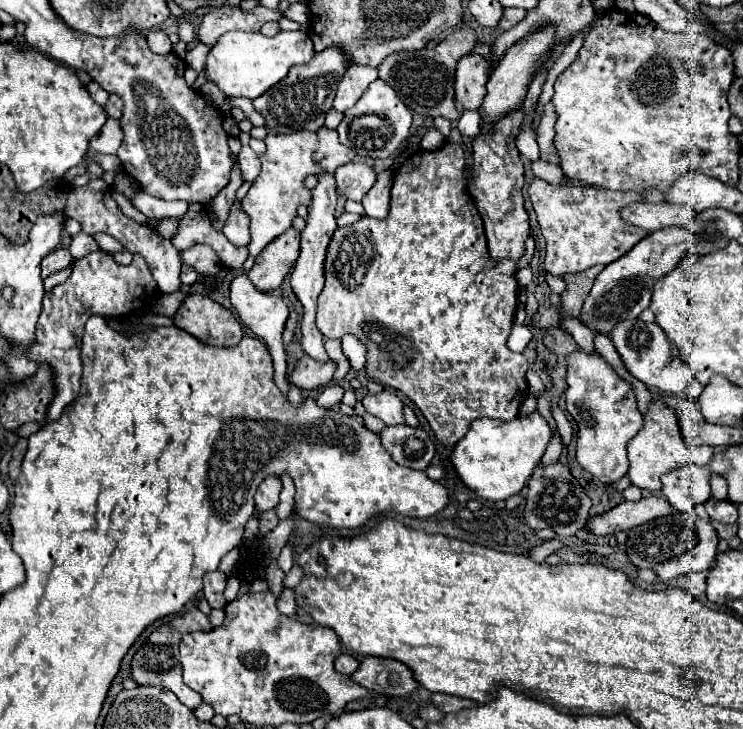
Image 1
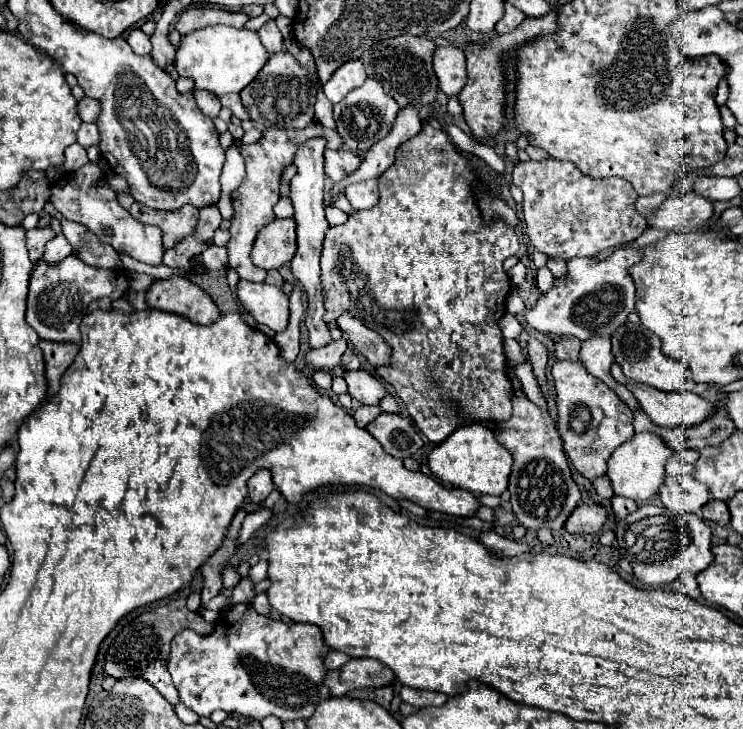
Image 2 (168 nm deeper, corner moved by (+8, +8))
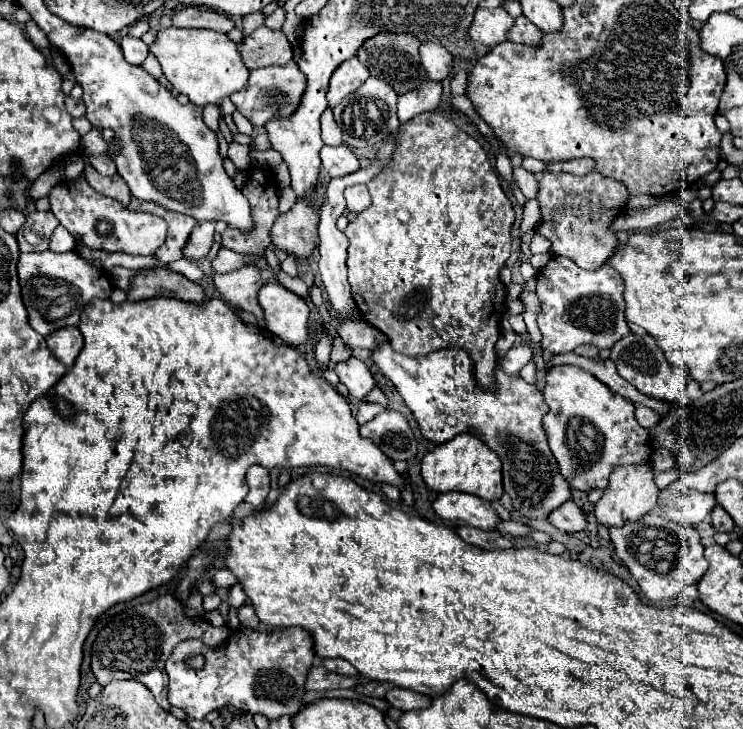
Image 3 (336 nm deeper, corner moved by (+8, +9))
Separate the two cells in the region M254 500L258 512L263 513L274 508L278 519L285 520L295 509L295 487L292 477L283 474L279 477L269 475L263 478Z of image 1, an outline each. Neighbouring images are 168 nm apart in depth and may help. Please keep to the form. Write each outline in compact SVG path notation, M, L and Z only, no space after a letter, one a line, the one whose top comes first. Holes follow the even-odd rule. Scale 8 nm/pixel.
M283 474L279 476L280 481L283 484L283 488L279 495L279 504L275 508L276 514L280 521L285 520L286 517L294 511L295 506L295 487L293 484L293 479L290 475Z
M269 475L262 479L262 483L258 485L255 500L255 508L258 512L266 512L266 510L272 510L277 508L279 504L280 491L283 488L283 484L280 478L275 475Z

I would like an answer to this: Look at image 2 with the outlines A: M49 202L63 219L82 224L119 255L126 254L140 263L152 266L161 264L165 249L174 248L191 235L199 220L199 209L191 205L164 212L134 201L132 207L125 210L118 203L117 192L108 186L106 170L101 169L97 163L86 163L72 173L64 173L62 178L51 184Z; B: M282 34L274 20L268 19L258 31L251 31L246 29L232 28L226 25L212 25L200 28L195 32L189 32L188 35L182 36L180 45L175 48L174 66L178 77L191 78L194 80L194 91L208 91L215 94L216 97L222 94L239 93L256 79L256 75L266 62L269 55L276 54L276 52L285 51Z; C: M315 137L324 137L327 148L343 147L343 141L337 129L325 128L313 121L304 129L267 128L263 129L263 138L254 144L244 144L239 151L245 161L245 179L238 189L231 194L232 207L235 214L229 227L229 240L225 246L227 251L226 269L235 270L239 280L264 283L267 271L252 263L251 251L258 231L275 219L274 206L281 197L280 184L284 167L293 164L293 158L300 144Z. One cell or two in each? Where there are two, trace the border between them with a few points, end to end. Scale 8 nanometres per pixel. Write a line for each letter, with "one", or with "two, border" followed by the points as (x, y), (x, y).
A: two, border (129, 210), (129, 213), (139, 221), (153, 224), (159, 229), (165, 248)
B: two, border (257, 31), (259, 41), (269, 54)
C: one

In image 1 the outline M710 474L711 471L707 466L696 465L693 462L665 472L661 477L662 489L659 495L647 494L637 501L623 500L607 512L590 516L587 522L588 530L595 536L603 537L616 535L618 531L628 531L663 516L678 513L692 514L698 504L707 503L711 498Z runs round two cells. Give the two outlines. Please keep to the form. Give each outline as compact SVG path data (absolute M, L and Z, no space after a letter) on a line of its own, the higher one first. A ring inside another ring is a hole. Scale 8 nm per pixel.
M693 462L676 467L661 477L662 489L660 495L668 500L672 507L676 508L679 513L694 513L698 504L707 503L711 498L710 487L711 471L707 466L696 465Z
M649 495L641 500L623 502L600 515L590 516L587 527L595 536L616 535L618 531L628 531L660 517L678 514L662 495Z

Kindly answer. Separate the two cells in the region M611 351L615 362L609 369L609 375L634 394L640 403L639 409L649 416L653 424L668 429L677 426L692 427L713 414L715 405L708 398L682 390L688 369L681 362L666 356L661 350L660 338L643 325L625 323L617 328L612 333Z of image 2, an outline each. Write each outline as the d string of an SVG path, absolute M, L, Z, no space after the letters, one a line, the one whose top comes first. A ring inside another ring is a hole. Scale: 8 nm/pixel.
M625 323L622 327L617 328L612 333L611 351L614 361L620 365L625 378L664 392L675 392L683 389L684 379L688 377L688 369L681 362L666 356L661 350L660 338L645 329L643 325Z
M617 362L612 363L609 369L609 375L614 379L615 382L624 384L632 394L634 394L638 403L640 403L639 409L645 412L645 415L649 416L649 420L653 424L663 426L668 429L673 429L677 426L681 427L692 427L700 422L707 420L708 416L711 416L715 410L715 405L698 394L693 394L687 391L675 391L675 392L664 392L657 390L657 388L651 388L646 384L636 383L636 381L625 378L623 372L620 369L620 365Z

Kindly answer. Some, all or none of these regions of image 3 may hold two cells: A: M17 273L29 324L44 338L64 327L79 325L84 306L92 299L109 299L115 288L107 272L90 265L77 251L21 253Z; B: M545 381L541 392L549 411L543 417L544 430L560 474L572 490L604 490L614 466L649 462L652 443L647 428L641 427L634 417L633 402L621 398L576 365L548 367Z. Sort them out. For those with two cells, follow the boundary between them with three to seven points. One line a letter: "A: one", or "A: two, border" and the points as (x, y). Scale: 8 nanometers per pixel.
A: one
B: one

